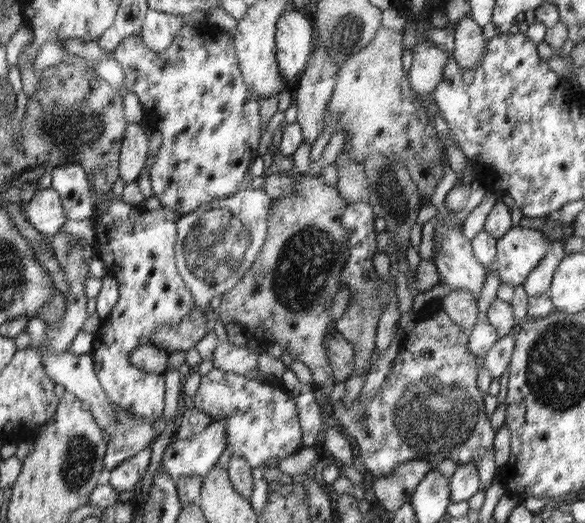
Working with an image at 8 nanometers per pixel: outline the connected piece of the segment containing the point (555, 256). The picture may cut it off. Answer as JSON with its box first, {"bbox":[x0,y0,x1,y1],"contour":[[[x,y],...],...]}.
{"bbox":[522,238,567,298],"contour":[[[566,238],[553,240],[543,261],[523,282],[522,285],[529,298],[540,296],[549,290],[558,263],[567,255],[563,247],[565,240]]]}

